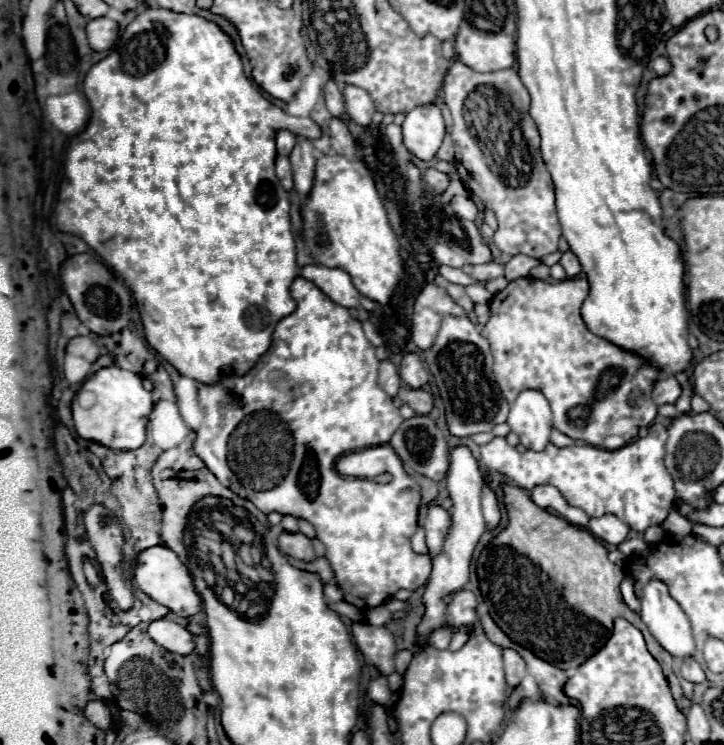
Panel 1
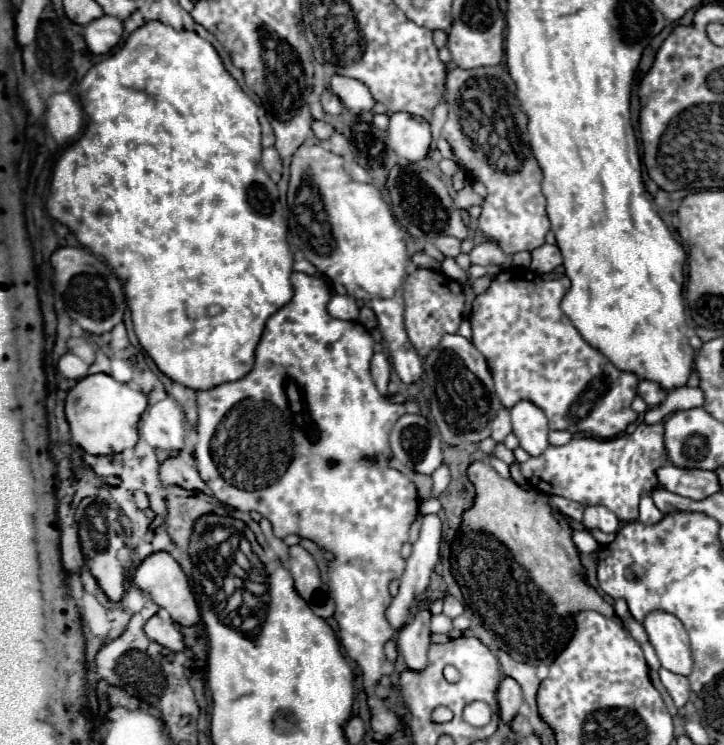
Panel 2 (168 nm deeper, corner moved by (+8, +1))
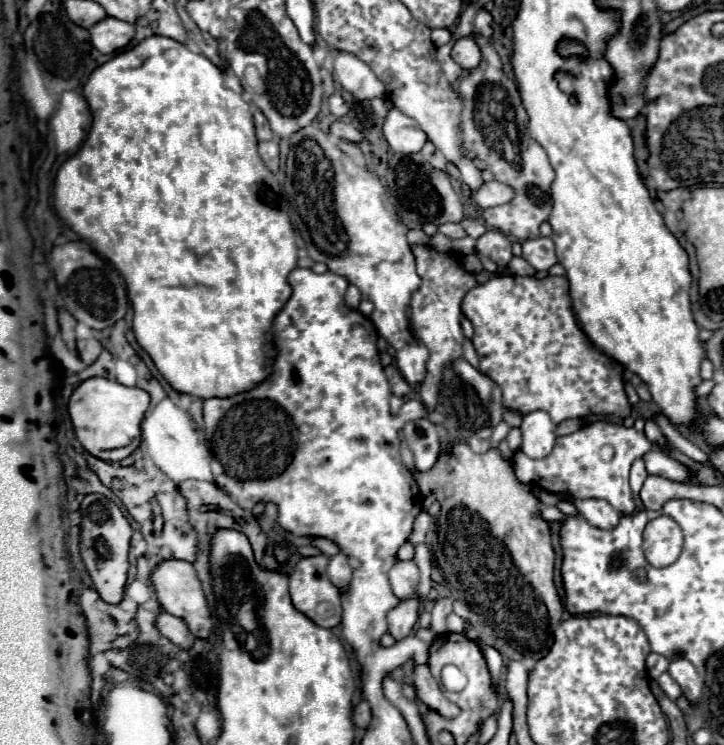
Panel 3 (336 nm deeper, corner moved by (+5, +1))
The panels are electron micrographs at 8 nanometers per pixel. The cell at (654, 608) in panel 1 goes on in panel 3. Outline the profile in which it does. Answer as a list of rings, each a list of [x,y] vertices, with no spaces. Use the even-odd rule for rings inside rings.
[[[677,657],[669,663],[669,675],[679,683],[683,697],[691,705],[697,705],[703,695],[703,675],[693,667],[693,663],[683,657]]]

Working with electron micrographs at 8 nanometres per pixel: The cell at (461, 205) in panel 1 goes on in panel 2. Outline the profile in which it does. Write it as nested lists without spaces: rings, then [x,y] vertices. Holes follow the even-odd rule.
[[[466,185],[462,191],[456,191],[452,199],[454,199],[454,207],[456,207],[456,209],[470,209],[472,205],[476,205],[476,203],[480,205],[480,203],[482,203],[480,195],[474,193],[472,185]]]

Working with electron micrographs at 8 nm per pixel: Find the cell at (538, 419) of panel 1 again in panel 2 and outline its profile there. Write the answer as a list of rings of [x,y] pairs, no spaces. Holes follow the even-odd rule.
[[[518,401],[510,409],[512,433],[518,437],[520,447],[536,457],[548,447],[548,419],[540,407],[530,401]]]

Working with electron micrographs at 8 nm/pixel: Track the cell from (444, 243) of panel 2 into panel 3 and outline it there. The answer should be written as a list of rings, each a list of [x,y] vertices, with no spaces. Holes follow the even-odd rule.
[[[443,223],[443,225],[439,227],[439,231],[441,231],[443,235],[447,235],[447,237],[451,237],[451,239],[461,239],[461,237],[467,235],[465,229],[463,229],[459,223]]]

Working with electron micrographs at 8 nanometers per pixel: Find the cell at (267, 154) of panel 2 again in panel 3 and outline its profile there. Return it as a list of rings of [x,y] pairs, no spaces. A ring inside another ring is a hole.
[[[261,141],[259,143],[259,155],[265,161],[265,165],[277,173],[279,169],[279,145],[275,141]]]

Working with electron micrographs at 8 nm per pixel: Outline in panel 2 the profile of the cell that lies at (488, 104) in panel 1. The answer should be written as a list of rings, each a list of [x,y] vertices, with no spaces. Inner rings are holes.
[[[504,67],[448,73],[444,101],[450,113],[442,127],[442,137],[450,143],[462,171],[470,179],[484,183],[488,189],[478,225],[480,231],[496,241],[506,255],[542,247],[546,243],[546,233],[550,231],[546,199],[540,191],[542,171],[538,163],[534,163],[534,155],[528,147],[528,119],[518,97],[512,97],[514,89],[516,87]]]

